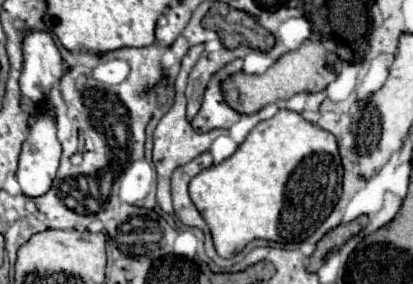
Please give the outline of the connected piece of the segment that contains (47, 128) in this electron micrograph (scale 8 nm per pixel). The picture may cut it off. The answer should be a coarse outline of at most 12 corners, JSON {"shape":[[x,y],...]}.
{"shape":[[50,114],[30,122],[16,180],[26,198],[44,196],[58,170]]}

